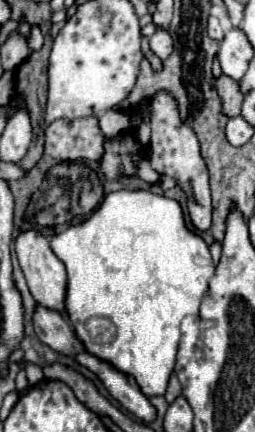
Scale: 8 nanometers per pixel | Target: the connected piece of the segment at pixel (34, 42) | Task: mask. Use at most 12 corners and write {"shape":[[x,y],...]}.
{"shape":[[31,26],[29,50],[42,48],[44,37],[39,26]]}

